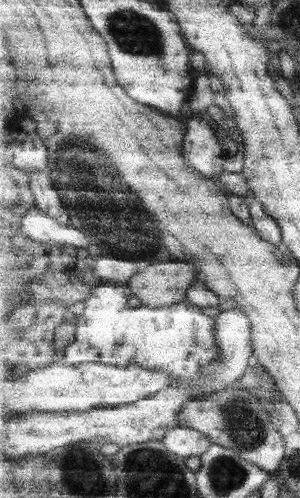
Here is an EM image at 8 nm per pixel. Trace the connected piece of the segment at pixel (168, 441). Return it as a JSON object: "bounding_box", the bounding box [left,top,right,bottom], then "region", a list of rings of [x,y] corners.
{"bounding_box":[164,426,214,459],"region":[[[183,426],[169,430],[164,442],[175,455],[185,459],[202,456],[214,444],[208,435]]]}

